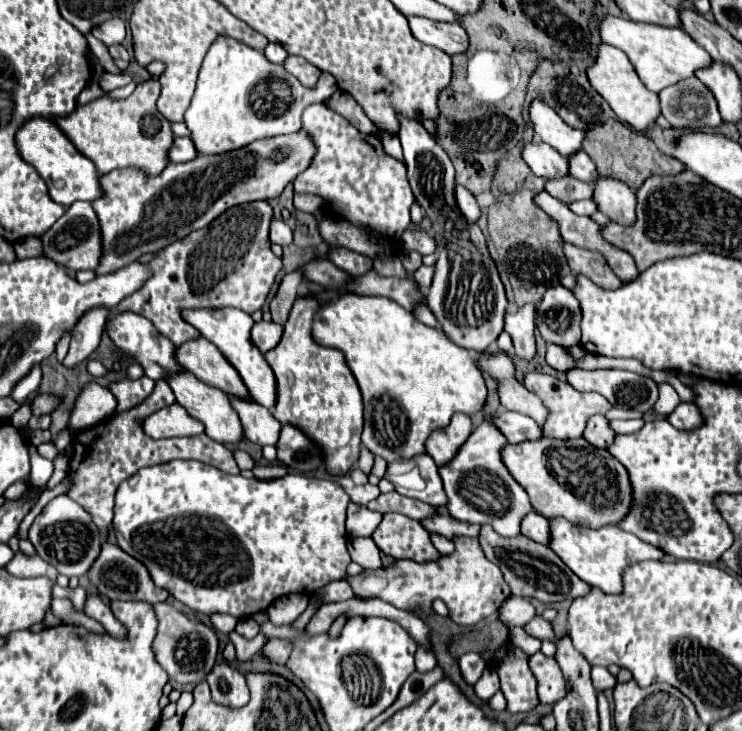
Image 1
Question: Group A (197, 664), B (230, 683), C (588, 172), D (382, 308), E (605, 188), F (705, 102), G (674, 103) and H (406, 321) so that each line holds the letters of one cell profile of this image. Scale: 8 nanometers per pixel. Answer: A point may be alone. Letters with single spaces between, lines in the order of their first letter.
A
B
C
D H
E
F G

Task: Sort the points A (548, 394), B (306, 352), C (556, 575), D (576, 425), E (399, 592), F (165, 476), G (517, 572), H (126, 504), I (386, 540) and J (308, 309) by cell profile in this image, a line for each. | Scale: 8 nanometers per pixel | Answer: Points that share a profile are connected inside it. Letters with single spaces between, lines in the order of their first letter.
A D
B J
C G
E
F H
I

